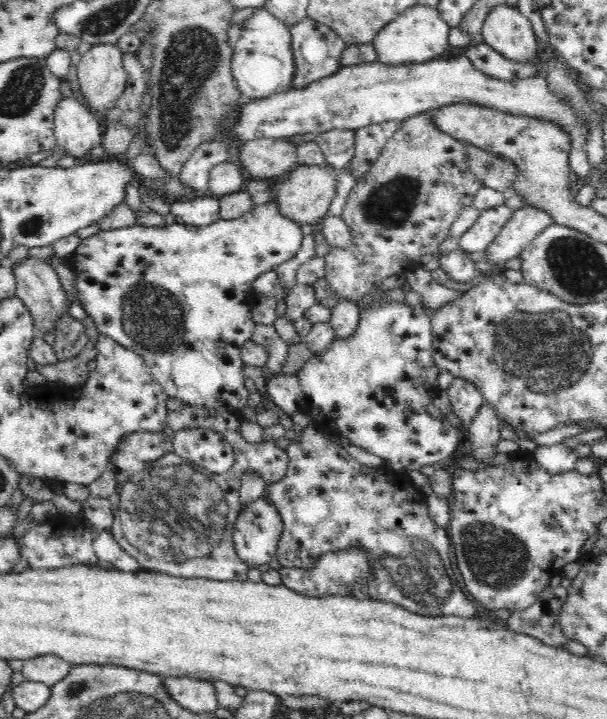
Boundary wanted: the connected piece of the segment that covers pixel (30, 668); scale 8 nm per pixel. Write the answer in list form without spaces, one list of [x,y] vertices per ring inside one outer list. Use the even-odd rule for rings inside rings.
[[[43,654],[24,659],[22,674],[26,681],[40,682],[52,687],[68,676],[72,664],[56,655]]]

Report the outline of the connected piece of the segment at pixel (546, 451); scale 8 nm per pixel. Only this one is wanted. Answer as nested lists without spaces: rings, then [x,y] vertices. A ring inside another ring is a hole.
[[[561,442],[550,446],[533,447],[533,460],[544,467],[550,474],[560,474],[574,469],[579,455]]]

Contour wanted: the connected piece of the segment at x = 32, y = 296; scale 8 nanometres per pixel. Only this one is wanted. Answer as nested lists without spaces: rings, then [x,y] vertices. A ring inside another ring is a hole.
[[[28,255],[16,264],[8,264],[15,278],[15,296],[21,298],[25,307],[31,312],[33,324],[37,334],[43,336],[53,332],[55,318],[70,309],[62,285],[54,266],[48,264],[44,258]]]

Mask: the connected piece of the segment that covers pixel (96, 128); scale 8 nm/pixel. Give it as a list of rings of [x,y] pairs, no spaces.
[[[66,93],[55,111],[56,145],[83,163],[92,148],[102,145],[100,124],[77,94]]]

